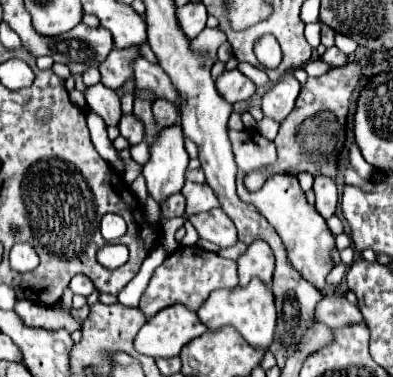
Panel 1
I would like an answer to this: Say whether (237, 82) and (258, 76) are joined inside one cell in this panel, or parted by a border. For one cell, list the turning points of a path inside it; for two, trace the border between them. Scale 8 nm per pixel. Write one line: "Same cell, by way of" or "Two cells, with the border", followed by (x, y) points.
Two cells, with the border (237, 69), (240, 70), (240, 72), (243, 72), (250, 80), (252, 80), (252, 82), (254, 82), (254, 84), (259, 89)

